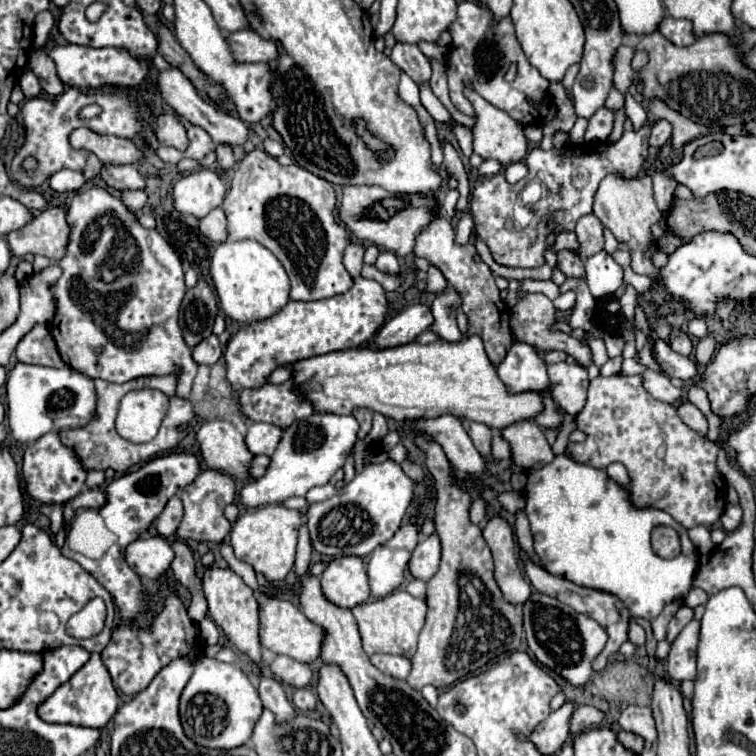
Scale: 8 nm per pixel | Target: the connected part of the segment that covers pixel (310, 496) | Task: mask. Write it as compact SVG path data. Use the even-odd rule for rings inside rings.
M324 484L324 486L316 486L306 494L306 502L308 504L316 504L322 500L328 500L330 496L334 496L338 492L338 488L334 484Z

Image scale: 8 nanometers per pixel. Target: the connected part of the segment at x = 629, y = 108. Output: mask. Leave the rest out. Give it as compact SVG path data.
M630 92L624 94L624 100L626 100L626 102L624 102L626 118L632 122L632 128L634 128L634 130L640 130L640 128L648 122L648 112L646 112L646 108L644 108L640 102L636 102Z

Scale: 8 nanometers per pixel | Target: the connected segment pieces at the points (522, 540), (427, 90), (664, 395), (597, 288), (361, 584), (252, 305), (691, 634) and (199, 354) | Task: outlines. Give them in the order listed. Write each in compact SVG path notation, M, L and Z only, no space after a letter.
M516 512L516 536L518 536L518 544L534 560L534 564L540 564L534 554L534 548L532 548L532 532L530 532L530 524L528 524L528 518L524 512Z
M424 82L420 84L419 90L421 103L435 120L435 122L441 124L449 124L453 121L448 110L433 94L429 82Z
M646 368L642 372L642 386L646 388L646 392L650 396L654 396L656 400L666 402L666 404L680 404L686 398L684 388L674 386L664 372L658 372L658 370L652 370L652 368Z
M606 250L586 260L584 268L586 268L586 280L588 280L590 294L596 300L614 294L614 290L622 284L622 276L624 276L622 266Z
M342 556L328 562L320 576L322 594L340 608L354 608L370 600L366 566L358 556Z
M226 240L218 244L210 260L210 276L224 314L236 322L248 324L254 320L264 320L266 316L280 312L288 302L290 280L286 270L278 258L256 240Z
M692 620L674 640L670 648L670 656L666 660L666 672L668 678L674 684L680 684L684 680L696 678L696 648L698 648L698 634L700 634L700 622Z
M212 334L208 336L206 340L202 340L202 344L198 344L194 350L192 350L192 356L198 364L206 364L206 366L212 366L216 364L220 358L222 358L222 348L218 344L218 338Z

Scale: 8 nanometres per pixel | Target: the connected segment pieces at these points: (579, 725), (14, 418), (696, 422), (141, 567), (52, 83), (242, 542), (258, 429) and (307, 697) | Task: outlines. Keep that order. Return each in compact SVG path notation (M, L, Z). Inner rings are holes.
M578 706L570 718L570 734L576 736L592 726L596 726L602 720L602 712L590 706Z
M18 362L16 368L8 374L6 390L10 434L24 444L32 444L48 432L82 428L96 414L98 398L94 390L94 380L82 376L78 370L70 366L48 368Z
M690 402L680 404L680 406L678 406L678 414L680 414L680 418L682 418L682 422L684 422L686 426L690 426L690 428L696 430L702 438L706 438L706 434L708 434L708 422L706 422L704 414L702 414L694 404L690 404Z
M162 536L138 538L126 548L128 566L144 578L158 580L172 564L174 552Z
M46 50L32 52L32 56L30 56L30 68L38 76L38 80L40 80L40 84L42 84L42 88L44 88L46 94L58 96L58 92L64 92L64 84L58 78L56 66L50 60L50 56L48 56Z
M268 504L250 512L244 512L232 526L232 548L236 558L244 558L256 572L264 574L270 582L280 582L294 566L298 528L306 524L306 512L290 510L282 504Z
M258 422L252 424L248 428L246 434L246 446L252 454L266 454L270 456L270 452L274 452L274 448L278 446L278 436L282 436L282 430L274 424L266 424L266 422Z
M298 688L292 694L292 702L300 712L312 712L316 706L316 696L308 688Z

